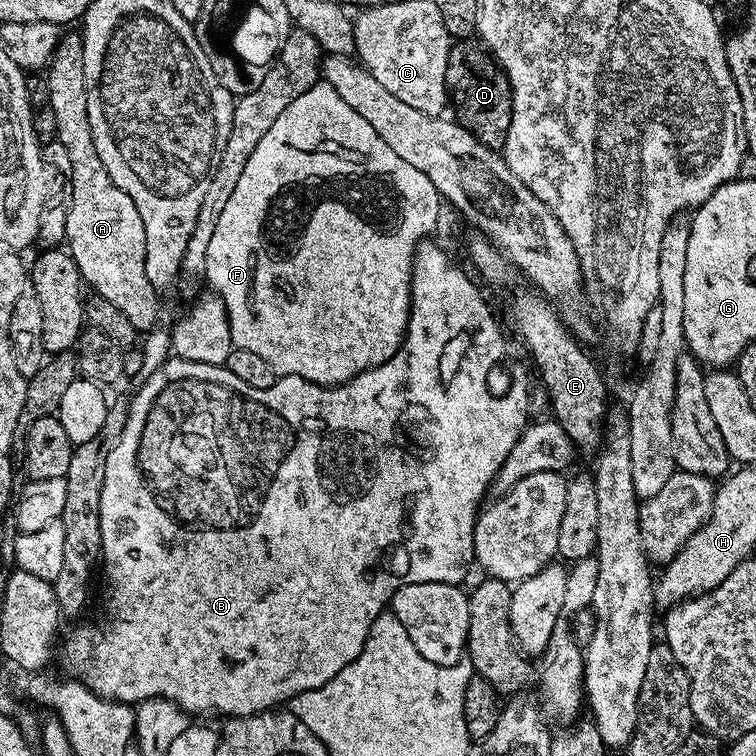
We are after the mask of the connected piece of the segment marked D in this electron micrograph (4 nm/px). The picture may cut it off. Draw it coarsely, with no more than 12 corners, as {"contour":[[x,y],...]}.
{"contour":[[479,39],[457,40],[448,87],[459,123],[503,149],[512,87]]}

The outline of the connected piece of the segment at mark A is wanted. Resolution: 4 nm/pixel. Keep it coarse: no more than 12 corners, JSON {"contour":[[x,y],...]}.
{"contour":[[65,31],[46,65],[70,158],[66,248],[137,333],[157,327],[146,230],[98,158],[82,62]]}

